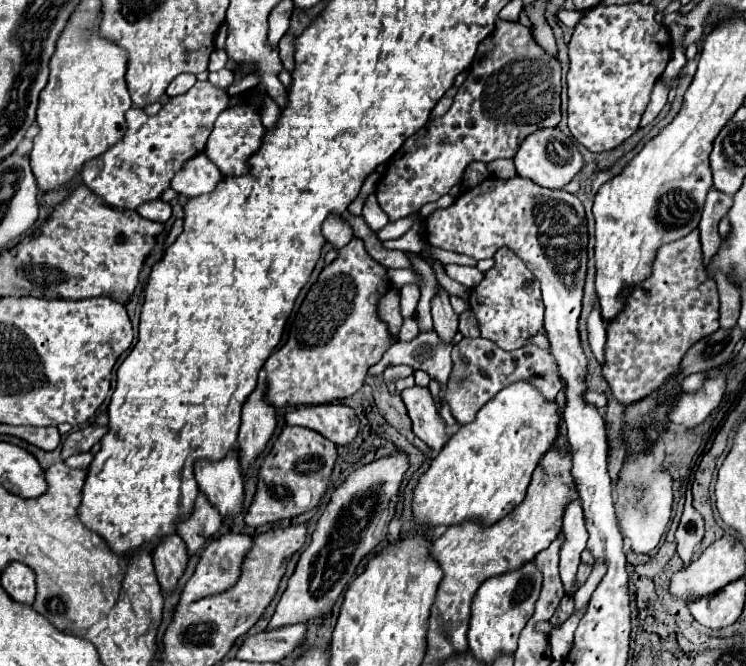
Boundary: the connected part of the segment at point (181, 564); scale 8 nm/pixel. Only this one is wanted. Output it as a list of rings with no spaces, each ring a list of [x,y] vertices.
[[[178,535],[166,537],[156,549],[154,549],[154,569],[160,587],[166,593],[172,593],[178,585],[178,579],[184,575],[188,563],[186,545]]]

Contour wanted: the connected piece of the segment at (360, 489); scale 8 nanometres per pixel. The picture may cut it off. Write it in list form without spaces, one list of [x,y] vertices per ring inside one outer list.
[[[404,453],[394,457],[384,457],[374,463],[368,463],[356,469],[334,493],[332,499],[320,517],[316,531],[312,533],[312,543],[300,555],[294,575],[288,581],[288,587],[276,605],[276,611],[268,623],[268,631],[282,625],[306,623],[314,617],[320,617],[332,609],[340,593],[346,589],[348,581],[356,573],[360,561],[380,545],[386,537],[386,527],[394,517],[390,507],[392,497],[398,497],[402,477],[408,469],[408,459]]]

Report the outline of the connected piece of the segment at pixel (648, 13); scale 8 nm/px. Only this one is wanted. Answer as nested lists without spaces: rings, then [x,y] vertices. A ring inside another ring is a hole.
[[[628,3],[628,5],[598,5],[590,9],[576,25],[570,49],[568,71],[568,129],[572,137],[593,153],[609,151],[622,144],[639,128],[642,113],[650,101],[650,91],[656,79],[664,73],[666,63],[672,57],[672,39],[664,25],[654,21],[656,9],[652,5]]]

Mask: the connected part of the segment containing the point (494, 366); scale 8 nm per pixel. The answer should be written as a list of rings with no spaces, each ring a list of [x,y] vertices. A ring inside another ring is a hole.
[[[464,337],[460,343],[452,347],[452,363],[454,367],[444,397],[446,403],[450,405],[454,419],[460,425],[472,423],[476,411],[510,383],[518,383],[518,381],[532,383],[542,393],[542,397],[552,403],[556,401],[556,393],[562,387],[554,357],[550,355],[550,351],[540,349],[536,345],[524,345],[514,351],[502,351],[496,343],[490,343],[488,339]],[[458,379],[462,379],[462,383],[458,383]]]

